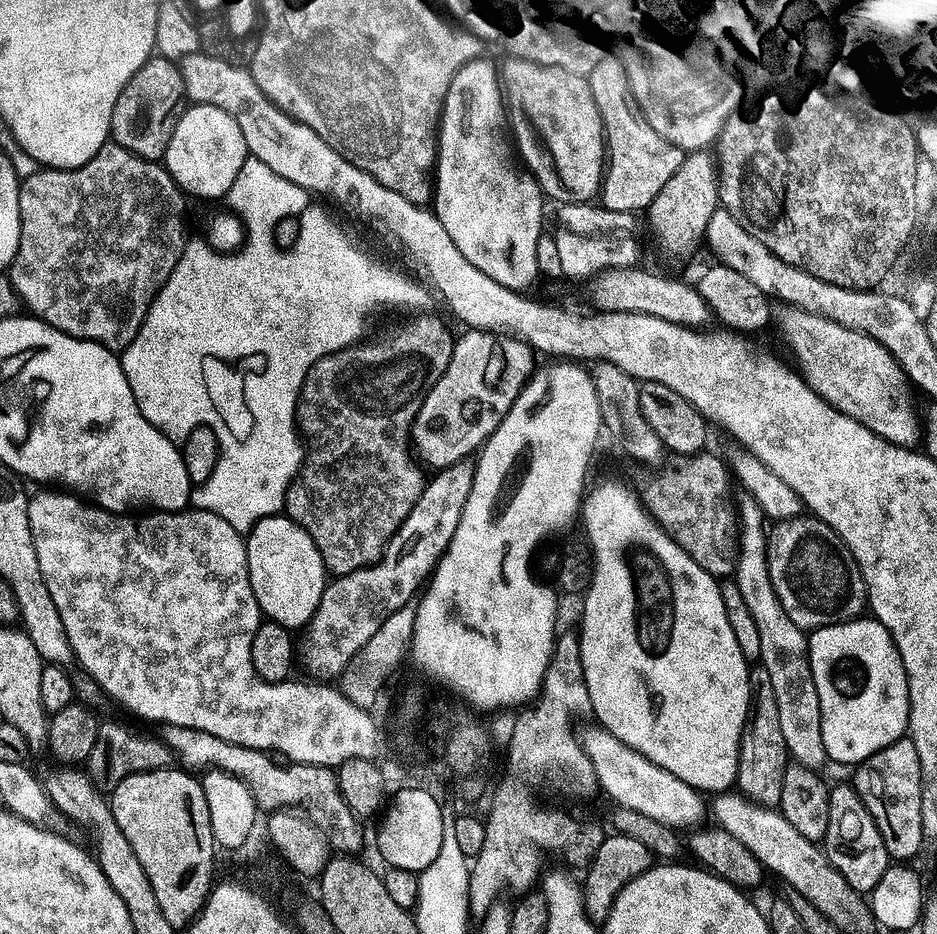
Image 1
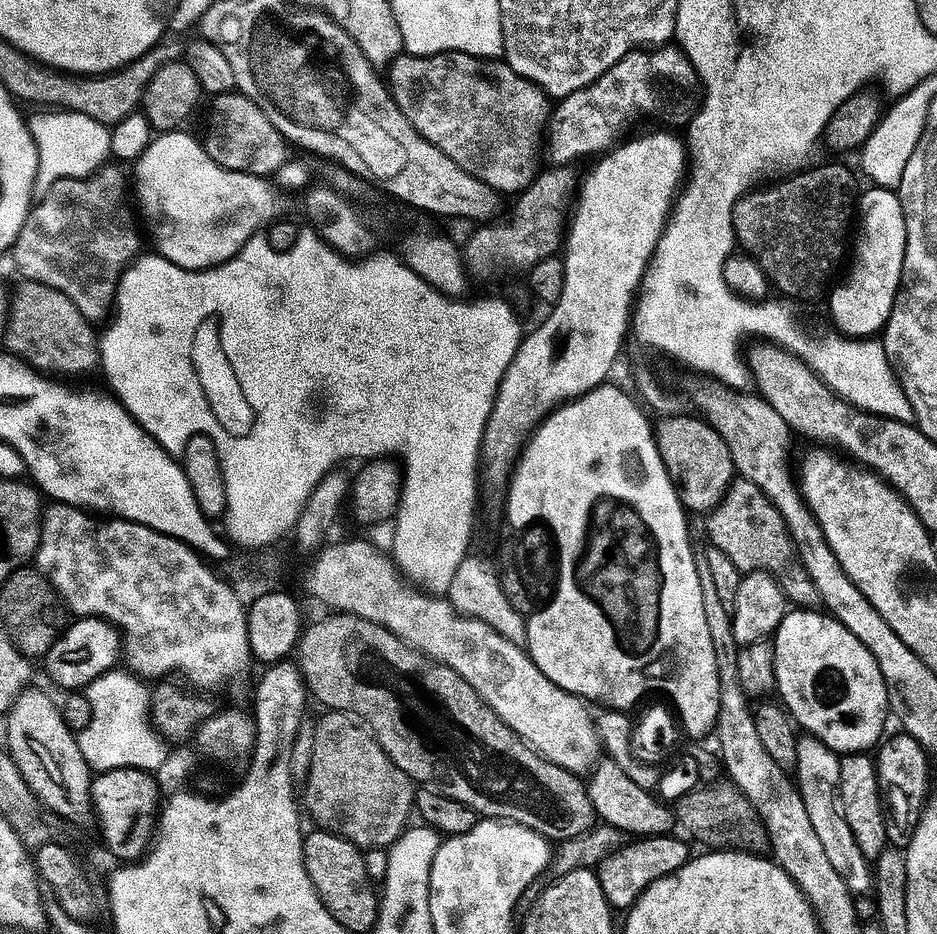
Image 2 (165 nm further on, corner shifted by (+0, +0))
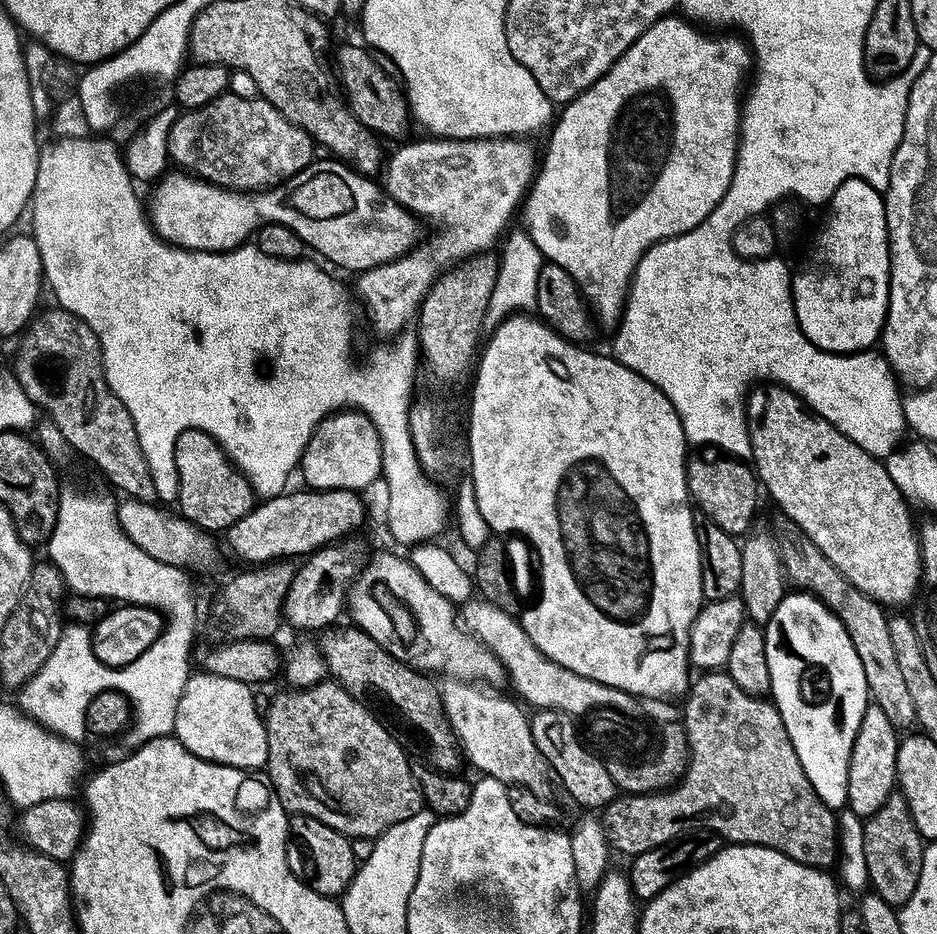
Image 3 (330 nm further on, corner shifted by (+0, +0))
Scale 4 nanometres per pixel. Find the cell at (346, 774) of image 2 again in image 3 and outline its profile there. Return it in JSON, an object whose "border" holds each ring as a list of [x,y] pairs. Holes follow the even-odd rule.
{"border":[[[323,682],[307,690],[285,691],[278,693],[273,698],[272,705],[266,708],[266,723],[268,725],[268,767],[266,776],[272,785],[272,789],[276,792],[276,797],[279,798],[282,806],[289,814],[318,818],[318,822],[326,822],[326,826],[330,826],[330,830],[338,830],[342,835],[356,842],[361,842],[360,840],[375,842],[394,826],[398,826],[398,822],[407,822],[410,818],[414,818],[414,814],[425,811],[422,790],[412,773],[413,761],[408,761],[403,746],[392,737],[391,730],[368,709],[369,705],[365,701],[358,700],[351,696],[349,692],[345,692],[344,687],[339,682]]]}

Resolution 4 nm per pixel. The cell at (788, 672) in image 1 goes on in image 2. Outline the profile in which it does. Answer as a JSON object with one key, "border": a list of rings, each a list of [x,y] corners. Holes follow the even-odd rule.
{"border":[[[804,734],[798,739],[794,776],[810,821],[834,870],[842,876],[853,895],[866,896],[873,891],[875,885],[874,868],[868,857],[862,854],[862,848],[846,820],[840,761],[841,757],[834,750],[827,748],[817,736]]]}

